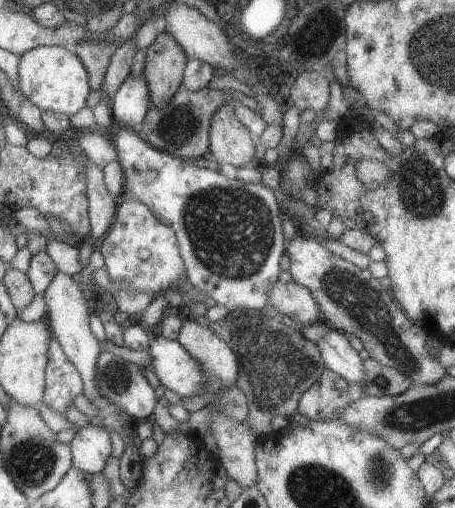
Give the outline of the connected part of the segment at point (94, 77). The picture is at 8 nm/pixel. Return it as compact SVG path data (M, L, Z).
M82 41L82 43L76 45L75 53L88 75L90 90L96 91L99 89L111 54L122 44L123 42L90 43L90 41Z

